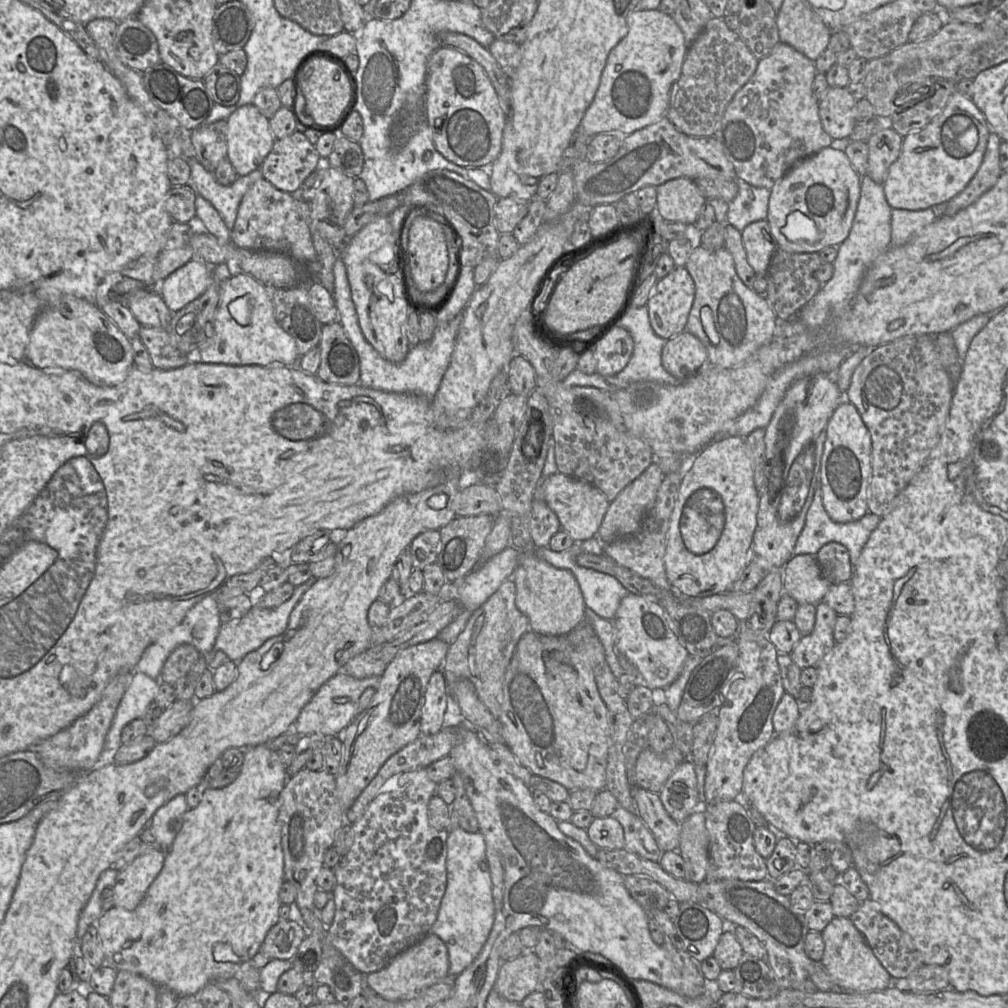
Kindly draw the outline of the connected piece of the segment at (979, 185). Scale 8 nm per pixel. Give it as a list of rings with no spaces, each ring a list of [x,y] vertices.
[[[990,133],[981,166],[967,187],[947,202],[943,215],[953,216],[967,208],[997,183],[1002,174],[999,156],[1001,143],[998,135]]]

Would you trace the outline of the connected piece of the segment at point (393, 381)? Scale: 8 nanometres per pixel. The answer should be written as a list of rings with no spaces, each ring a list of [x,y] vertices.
[[[338,256],[333,265],[333,275],[333,296],[338,309],[338,320],[354,346],[360,361],[360,379],[358,383],[367,388],[385,392],[412,394],[421,396],[426,400],[431,400],[437,392],[442,377],[450,363],[461,322],[461,314],[458,314],[453,320],[447,323],[437,325],[432,338],[426,342],[419,342],[411,348],[402,362],[392,363],[379,355],[367,342],[361,331],[351,297],[351,288],[346,267],[340,256]]]

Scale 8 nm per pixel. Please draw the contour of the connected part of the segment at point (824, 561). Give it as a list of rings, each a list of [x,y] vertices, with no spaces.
[[[829,542],[819,549],[816,558],[830,584],[850,583],[854,567],[844,545]]]

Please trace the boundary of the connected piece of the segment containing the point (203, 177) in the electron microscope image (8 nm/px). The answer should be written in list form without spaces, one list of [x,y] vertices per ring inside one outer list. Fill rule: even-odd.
[[[184,158],[191,168],[191,185],[196,193],[205,198],[220,214],[227,228],[235,224],[240,202],[249,188],[263,177],[261,169],[238,178],[230,185],[219,184],[213,172],[207,171],[200,163]]]

